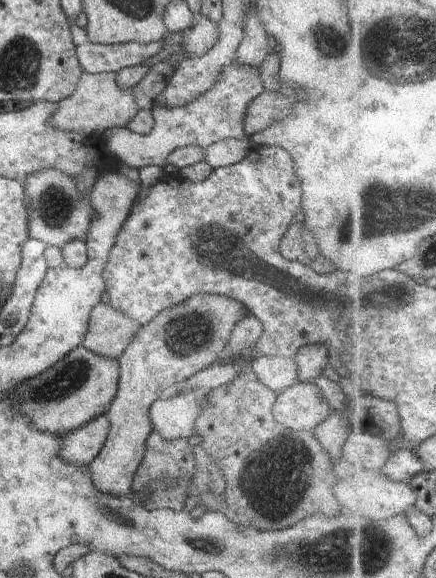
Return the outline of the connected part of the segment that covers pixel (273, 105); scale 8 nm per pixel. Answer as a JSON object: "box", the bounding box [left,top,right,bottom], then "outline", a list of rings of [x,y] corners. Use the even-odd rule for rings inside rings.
{"box":[244,91,298,138],"outline":[[[280,91],[275,93],[264,92],[255,97],[246,110],[244,131],[250,138],[255,133],[264,131],[275,121],[284,119],[288,114],[293,114],[293,103],[298,97],[286,98]]]}

